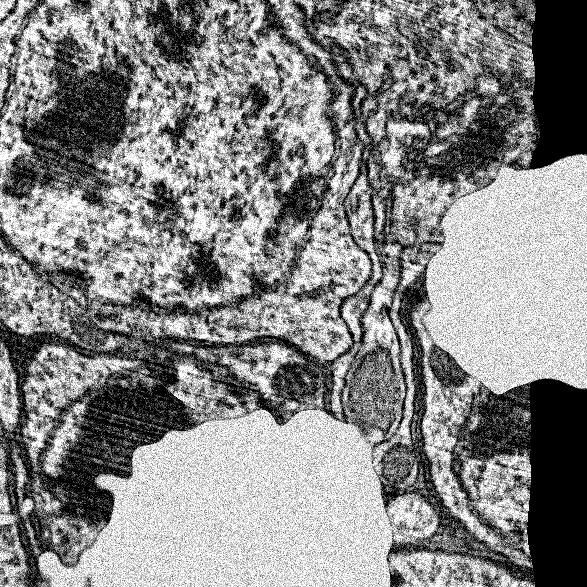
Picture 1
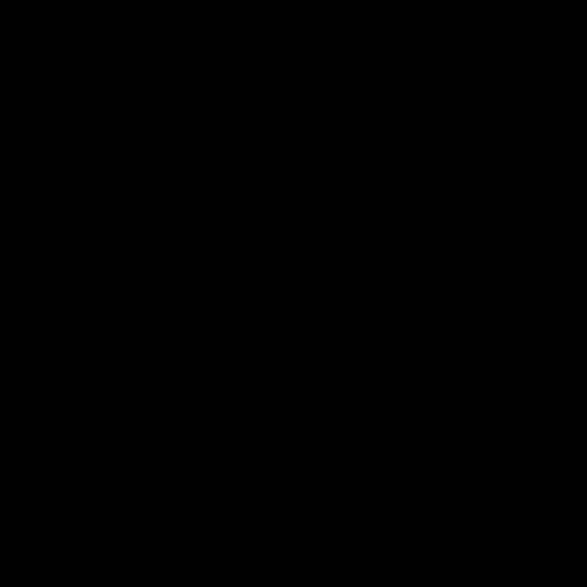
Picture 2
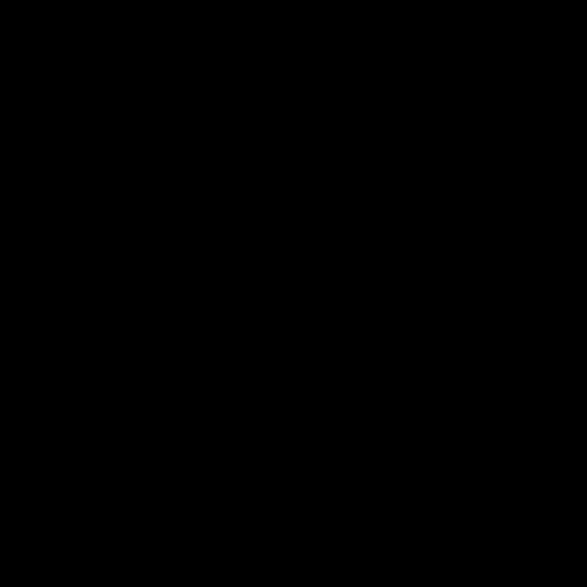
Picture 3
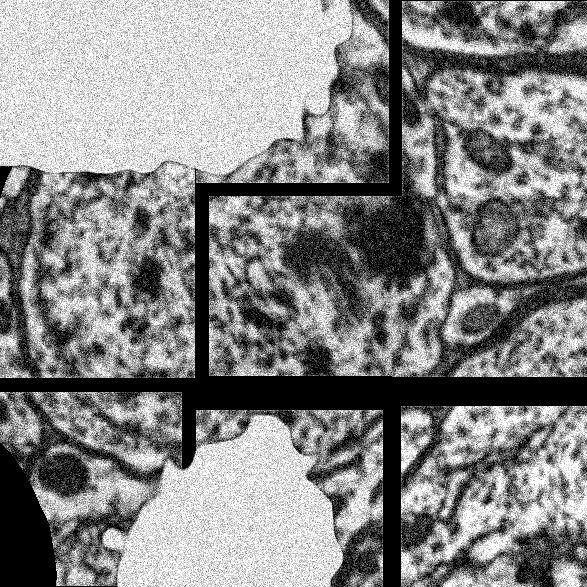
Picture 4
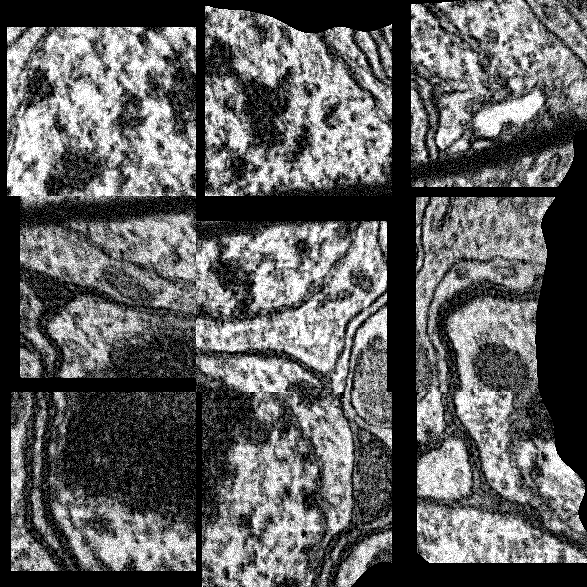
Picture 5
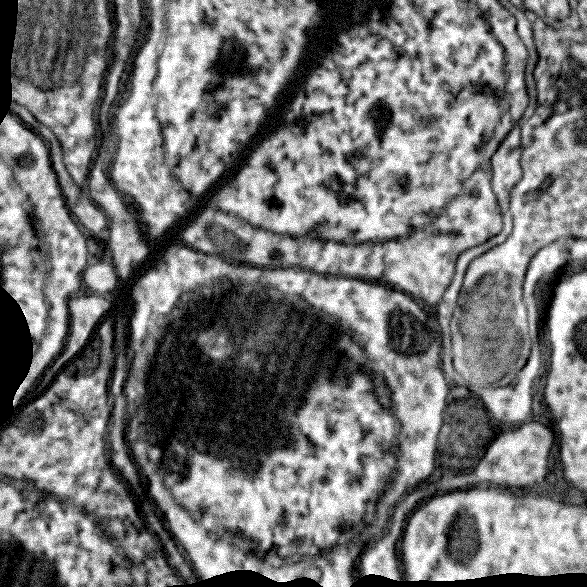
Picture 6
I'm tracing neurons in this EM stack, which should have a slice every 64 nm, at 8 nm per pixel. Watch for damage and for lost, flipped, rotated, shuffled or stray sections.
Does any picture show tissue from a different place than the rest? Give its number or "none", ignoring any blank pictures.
4

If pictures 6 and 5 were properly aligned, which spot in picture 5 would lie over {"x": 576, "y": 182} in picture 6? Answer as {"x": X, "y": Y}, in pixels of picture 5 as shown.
{"x": 474, "y": 201}

